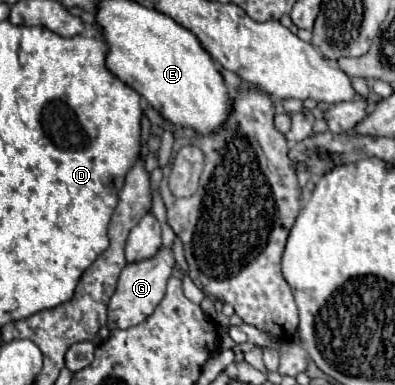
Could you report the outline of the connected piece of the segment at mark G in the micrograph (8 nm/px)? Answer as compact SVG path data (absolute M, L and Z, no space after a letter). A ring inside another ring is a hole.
M162 246L156 256L152 256L150 260L142 260L142 262L134 262L128 264L118 280L116 292L108 302L108 328L116 330L116 328L130 328L140 324L142 320L146 320L154 308L160 304L160 300L164 298L166 292L166 282L172 276L174 270L174 252L172 248Z

